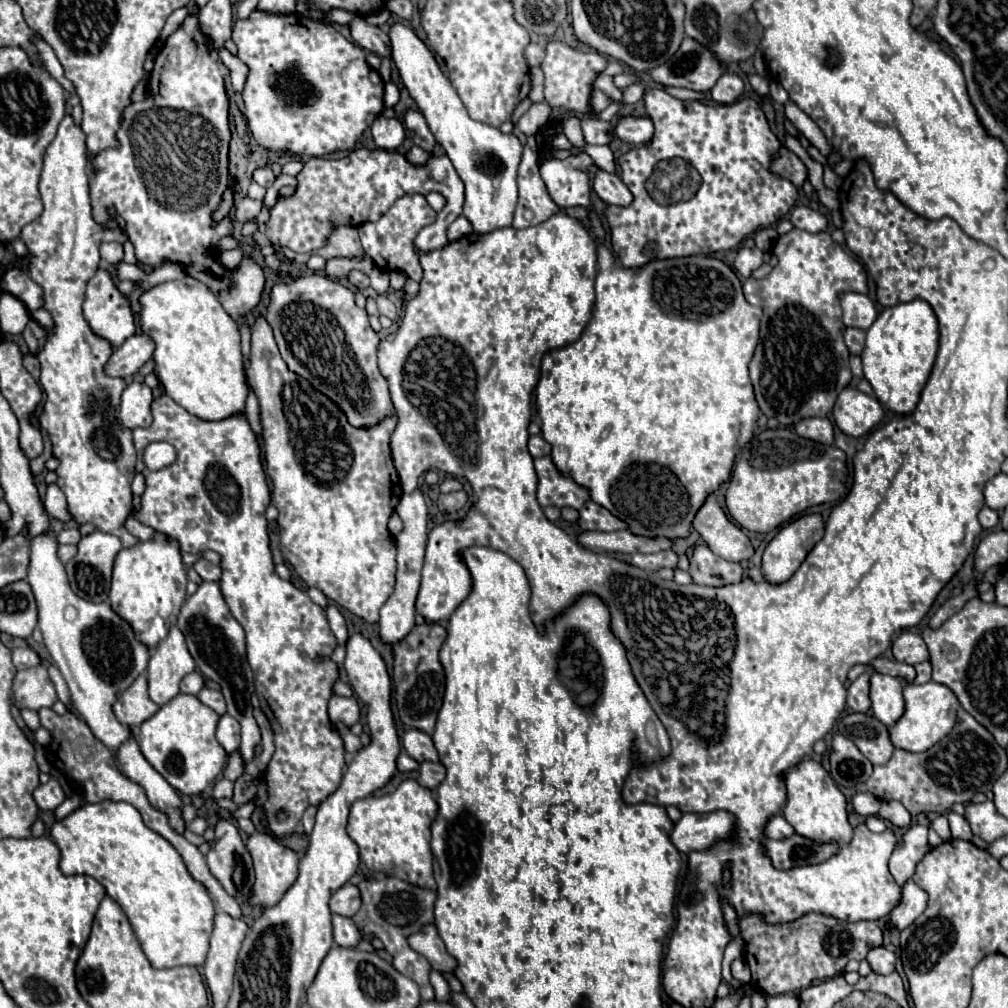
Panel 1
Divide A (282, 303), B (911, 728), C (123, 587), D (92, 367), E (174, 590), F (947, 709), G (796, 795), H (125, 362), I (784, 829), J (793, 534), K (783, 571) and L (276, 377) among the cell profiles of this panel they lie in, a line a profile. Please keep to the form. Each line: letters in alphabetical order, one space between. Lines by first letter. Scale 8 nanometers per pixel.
A
B F
C E
D
G
H
I
J K
L

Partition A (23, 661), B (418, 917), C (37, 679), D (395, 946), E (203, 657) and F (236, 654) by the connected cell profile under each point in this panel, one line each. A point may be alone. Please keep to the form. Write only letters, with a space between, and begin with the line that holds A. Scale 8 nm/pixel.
A
B D
C
E F

